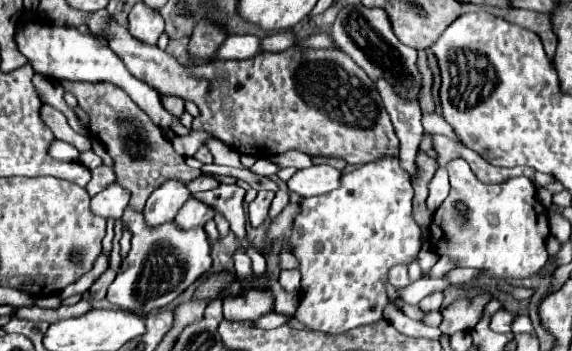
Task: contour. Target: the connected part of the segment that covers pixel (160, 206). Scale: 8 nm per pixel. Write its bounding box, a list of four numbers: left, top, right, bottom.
[144,181,190,227]

